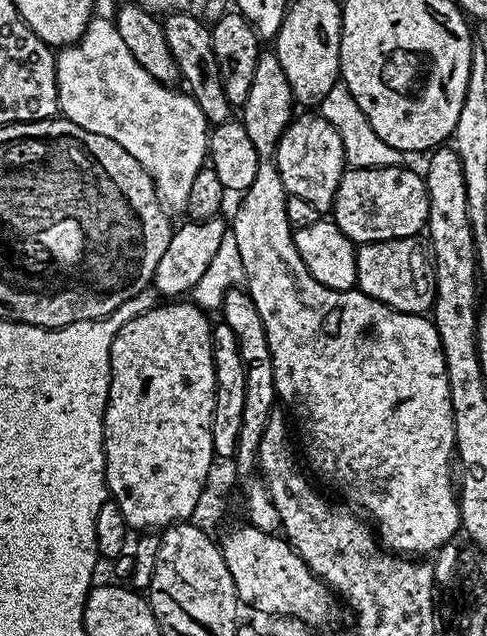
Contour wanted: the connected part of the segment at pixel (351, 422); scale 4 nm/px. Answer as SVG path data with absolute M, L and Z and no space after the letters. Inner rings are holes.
M262 51L261 57L257 59L257 65L255 66L255 78L251 78L251 90L247 93L247 102L240 109L241 113L239 112L239 119L245 125L247 135L251 137L251 142L255 146L255 154L259 154L261 161L259 162L259 170L255 170L255 182L251 182L249 189L240 197L241 205L238 206L237 213L233 216L233 224L231 220L231 234L235 238L235 246L239 246L239 258L243 258L244 283L247 285L248 294L255 302L255 310L259 310L259 318L263 318L263 330L267 330L267 346L271 346L271 358L275 370L275 390L280 403L282 405L285 403L293 411L294 418L301 423L302 430L309 435L305 440L305 456L309 459L310 466L331 487L338 488L346 496L344 499L350 505L356 506L362 513L370 512L373 515L374 521L372 520L372 523L376 525L375 532L380 543L386 549L397 554L421 554L417 552L433 551L433 553L436 553L438 550L444 549L448 545L445 543L456 532L458 534L461 528L458 489L455 487L452 402L448 386L448 370L443 358L443 346L439 342L437 327L433 325L432 319L428 315L394 312L387 305L372 300L370 296L364 296L360 290L354 292L331 290L318 282L311 274L311 270L307 270L307 266L293 241L294 231L287 222L287 202L285 201L287 193L275 159L277 143L281 141L282 134L294 119L295 111L293 112L293 108L295 109L293 91L287 82L287 74L283 74L283 66L279 66L276 51Z

